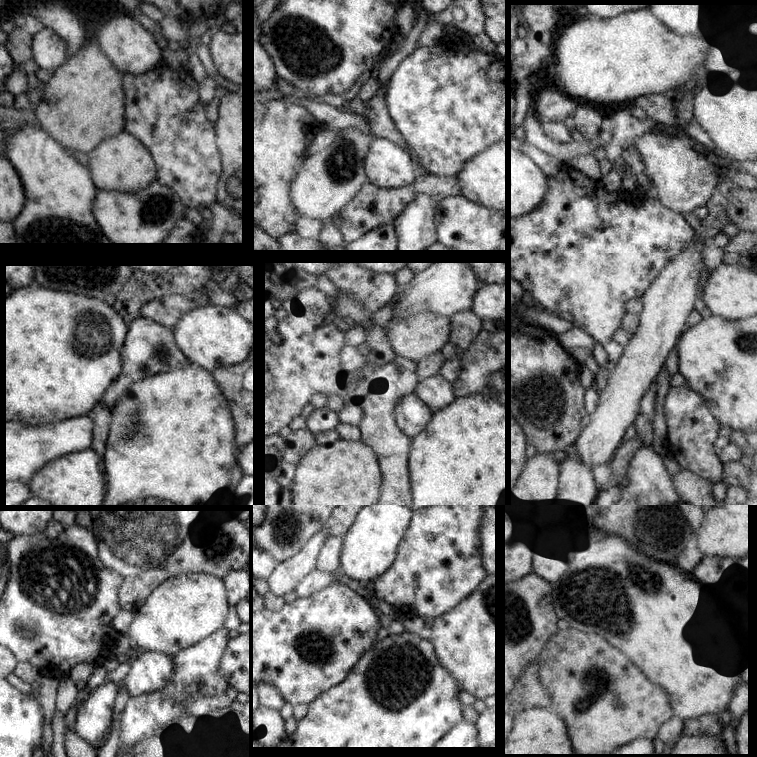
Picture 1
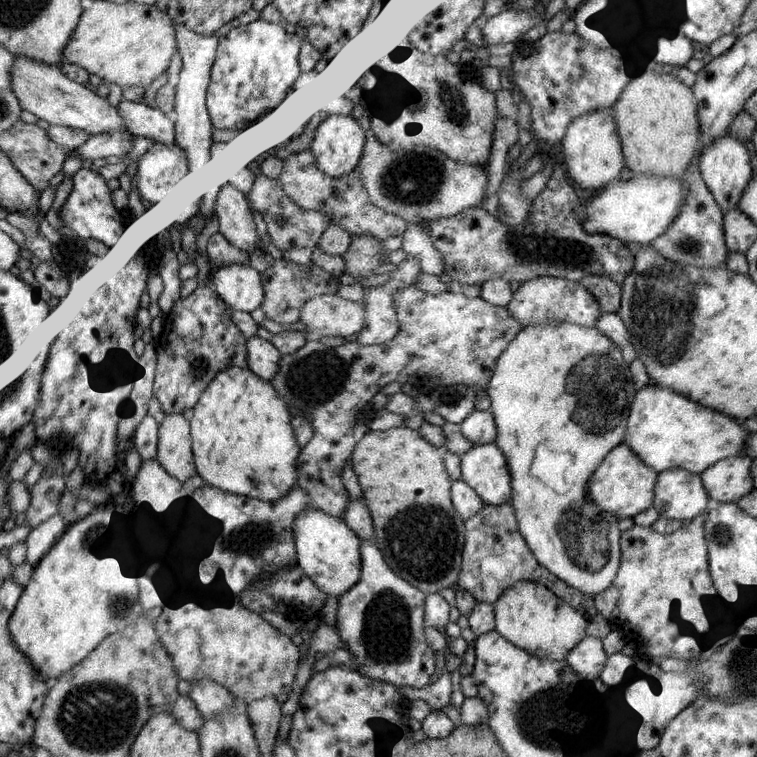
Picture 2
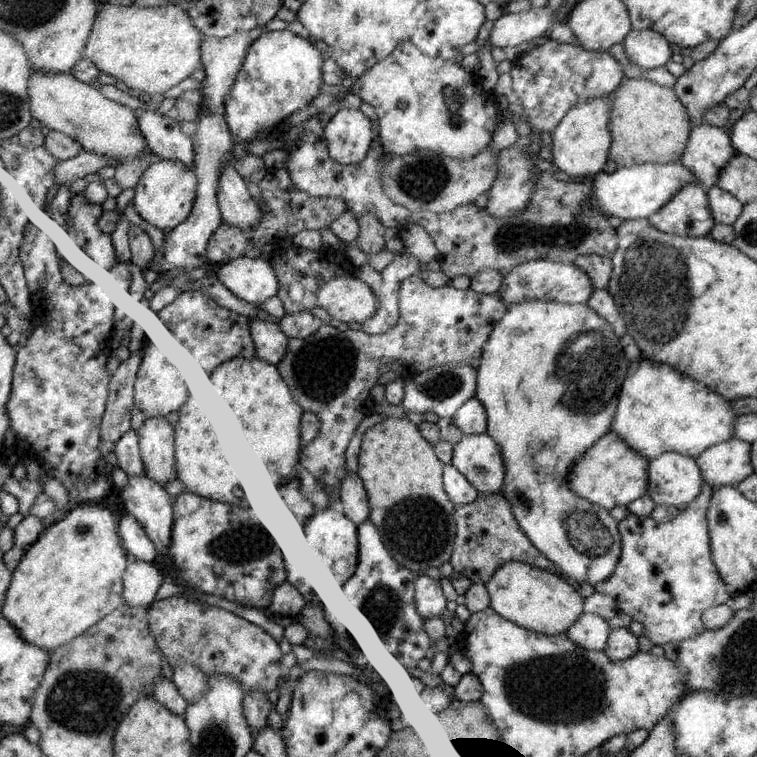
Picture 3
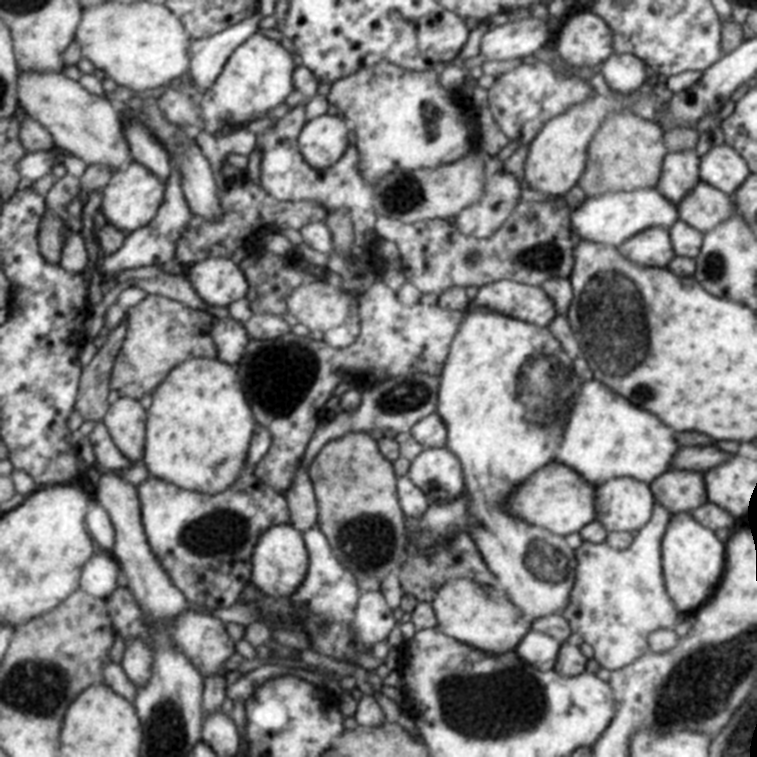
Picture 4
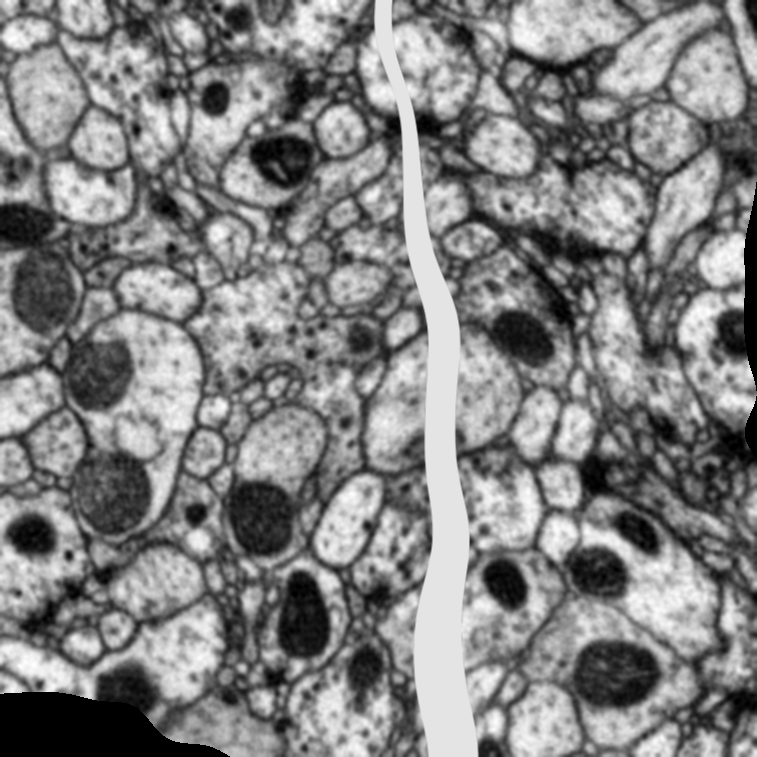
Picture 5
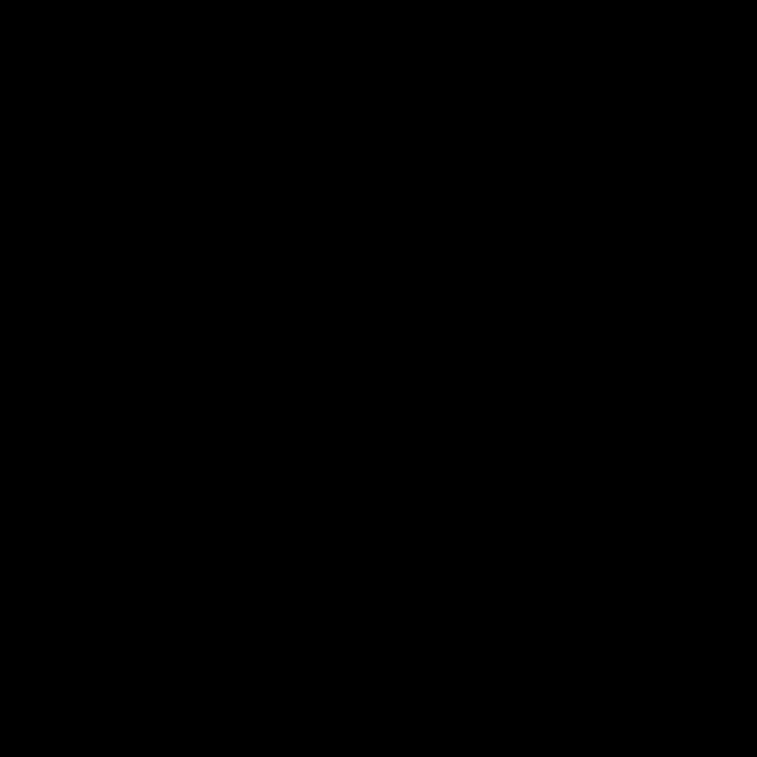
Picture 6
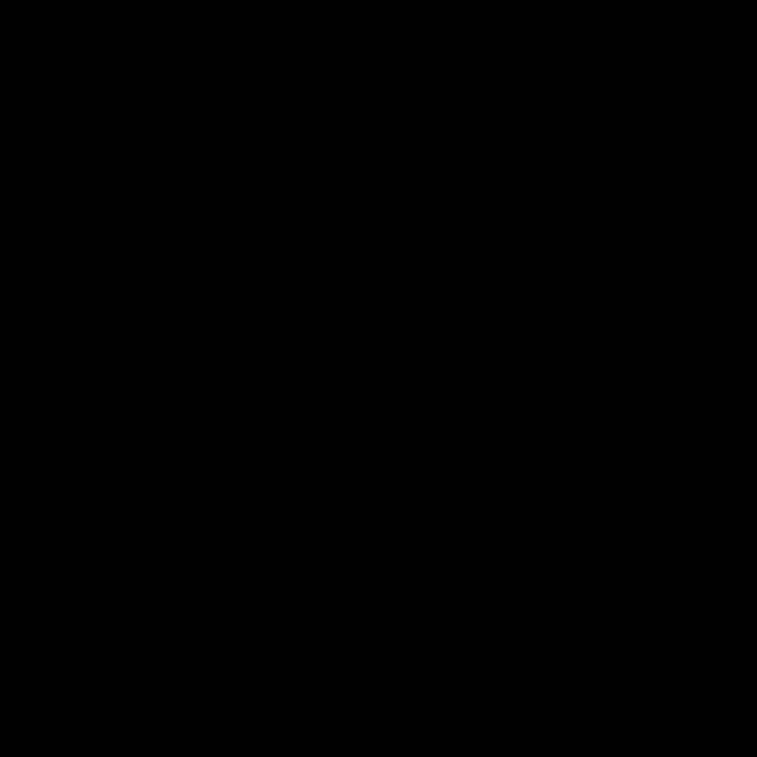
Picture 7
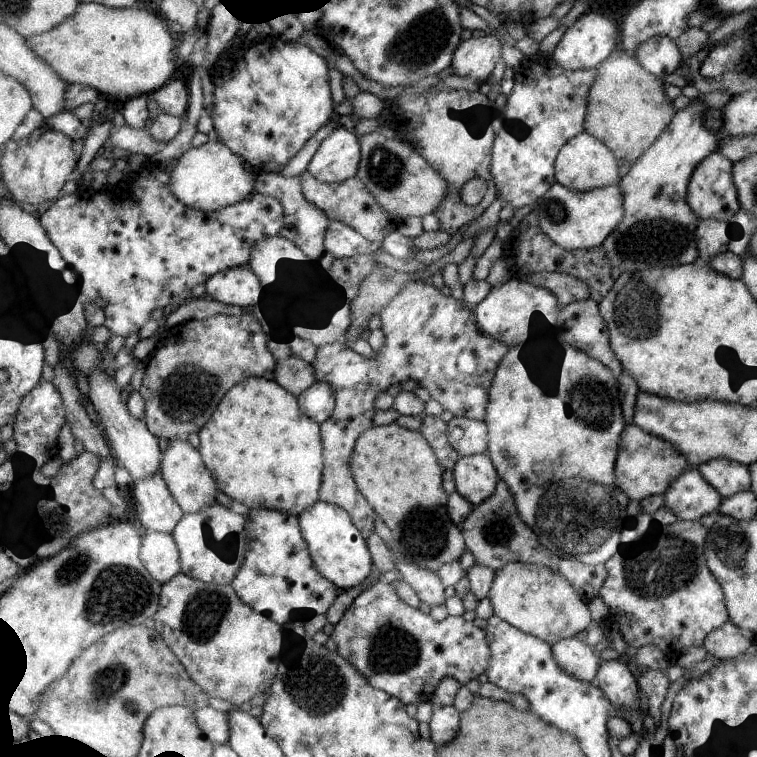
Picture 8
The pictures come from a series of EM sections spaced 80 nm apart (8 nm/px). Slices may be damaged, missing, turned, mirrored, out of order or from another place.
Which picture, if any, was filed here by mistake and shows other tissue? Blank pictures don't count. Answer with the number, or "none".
none

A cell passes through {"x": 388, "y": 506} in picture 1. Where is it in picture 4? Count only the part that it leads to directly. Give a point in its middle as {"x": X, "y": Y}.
{"x": 281, "y": 559}

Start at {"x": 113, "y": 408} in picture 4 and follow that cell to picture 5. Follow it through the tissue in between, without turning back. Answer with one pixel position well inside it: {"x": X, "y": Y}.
{"x": 529, "y": 433}

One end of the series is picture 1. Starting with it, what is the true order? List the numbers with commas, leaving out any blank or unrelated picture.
1, 8, 5, 2, 3, 4

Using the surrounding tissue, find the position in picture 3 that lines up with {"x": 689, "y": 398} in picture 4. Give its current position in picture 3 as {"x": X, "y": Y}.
{"x": 734, "y": 363}

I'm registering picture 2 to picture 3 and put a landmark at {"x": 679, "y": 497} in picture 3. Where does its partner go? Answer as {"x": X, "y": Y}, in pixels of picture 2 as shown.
{"x": 680, "y": 510}

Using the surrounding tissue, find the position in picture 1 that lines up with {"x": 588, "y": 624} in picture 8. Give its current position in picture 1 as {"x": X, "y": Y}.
{"x": 131, "y": 637}

